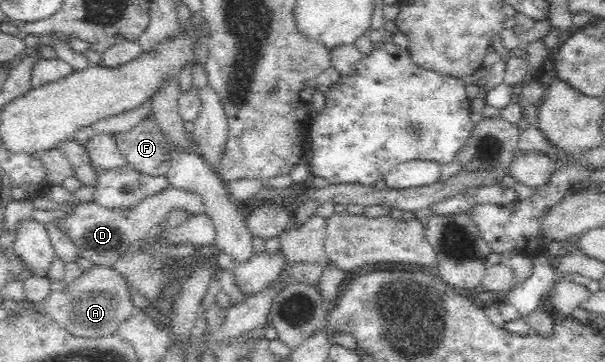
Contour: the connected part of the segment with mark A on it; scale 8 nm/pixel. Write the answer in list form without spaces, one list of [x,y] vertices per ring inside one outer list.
[[[94,265],[88,271],[83,271],[60,291],[50,289],[43,294],[43,298],[32,297],[31,306],[37,312],[43,312],[55,319],[72,336],[84,338],[115,333],[121,322],[125,322],[136,311],[123,277],[113,267],[105,265]]]

